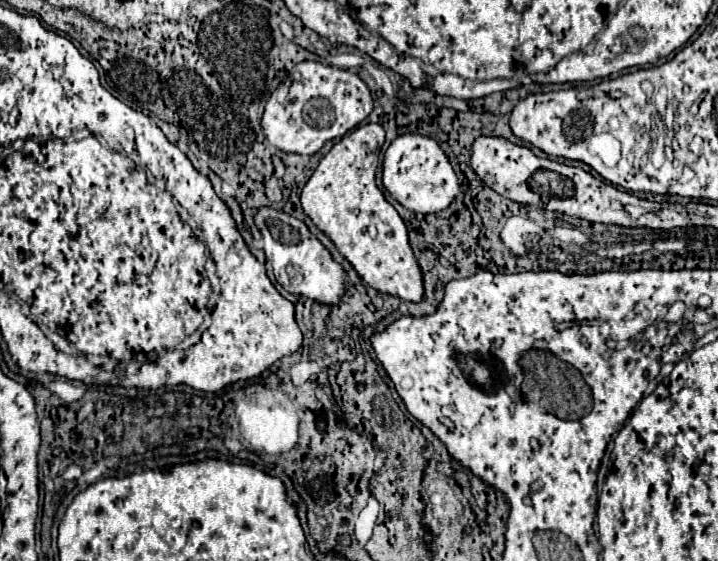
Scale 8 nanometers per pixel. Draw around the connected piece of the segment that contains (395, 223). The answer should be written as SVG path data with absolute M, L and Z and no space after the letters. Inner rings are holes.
M379 124L357 126L325 154L301 190L301 206L313 224L331 238L339 254L351 262L359 278L381 294L419 302L423 278L409 246L407 228L397 210L385 200L375 184L379 150L385 142L385 130Z

